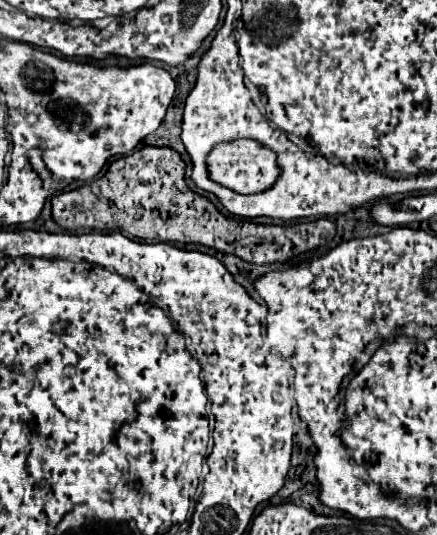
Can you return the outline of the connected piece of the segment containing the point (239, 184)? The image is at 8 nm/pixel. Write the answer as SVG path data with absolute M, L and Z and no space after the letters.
M239 139L233 144L219 144L219 148L213 148L211 156L207 158L207 164L209 164L209 174L213 181L227 186L239 194L263 192L263 190L271 188L271 184L279 176L275 154L261 144L247 142L247 139Z

